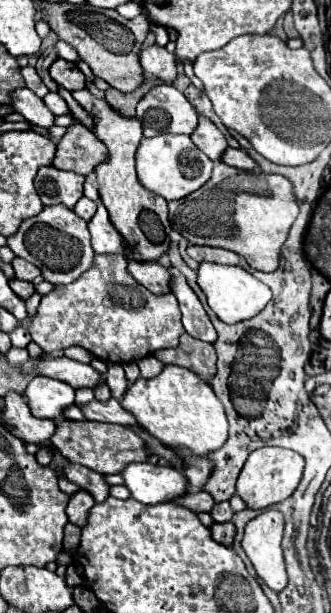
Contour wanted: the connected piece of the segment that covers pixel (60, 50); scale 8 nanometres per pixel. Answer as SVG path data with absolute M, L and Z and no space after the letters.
M57 41L55 49L57 49L57 55L59 55L59 57L63 57L65 61L77 61L77 59L79 59L79 55L75 53L75 49L73 49L71 45L63 43L63 41Z

